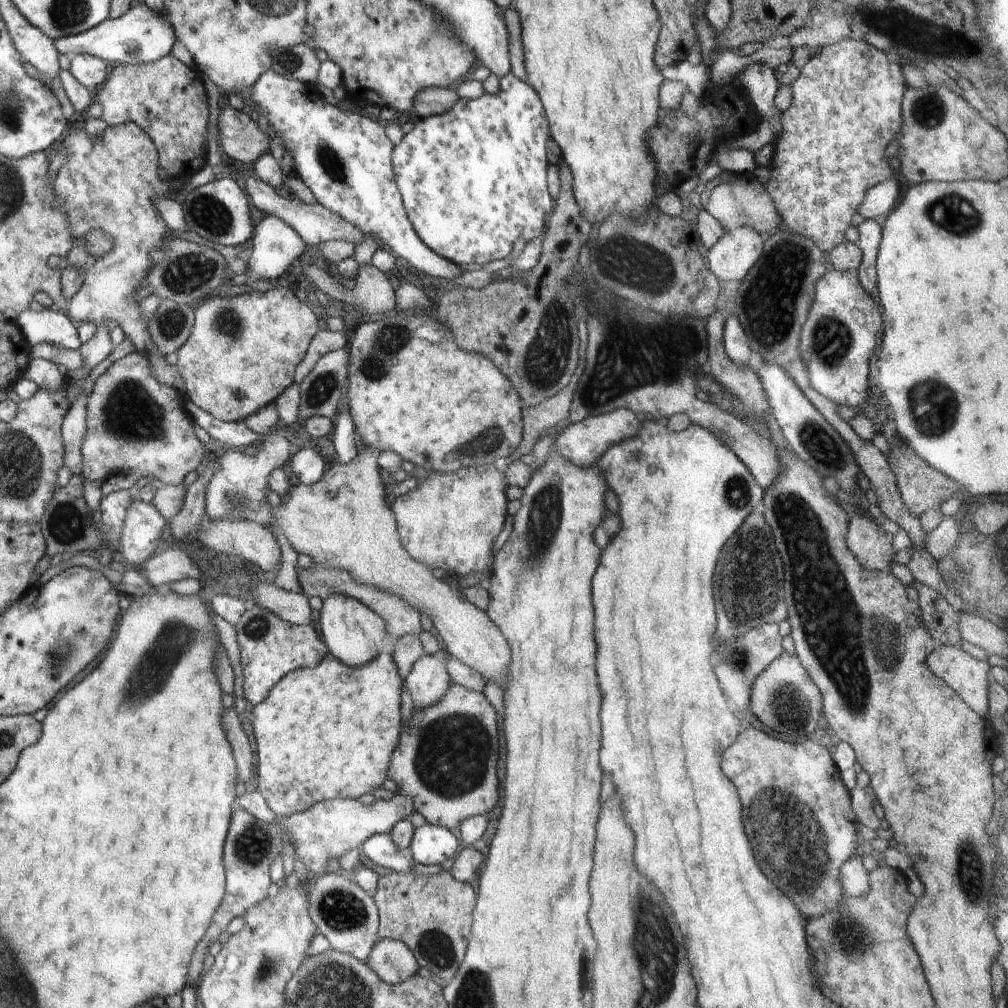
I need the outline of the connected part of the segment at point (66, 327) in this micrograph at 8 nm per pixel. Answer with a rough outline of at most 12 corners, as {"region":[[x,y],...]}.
{"region":[[36,307],[13,315],[28,342],[83,345],[62,311]]}

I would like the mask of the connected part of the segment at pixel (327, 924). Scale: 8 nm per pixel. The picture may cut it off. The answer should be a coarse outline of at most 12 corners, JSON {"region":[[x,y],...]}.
{"region":[[340,873],[310,881],[309,916],[330,948],[367,963],[372,897]]}

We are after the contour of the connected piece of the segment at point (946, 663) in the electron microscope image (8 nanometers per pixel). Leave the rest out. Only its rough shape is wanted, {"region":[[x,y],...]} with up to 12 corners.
{"region":[[936,645],[925,659],[980,717],[989,710],[988,661]]}

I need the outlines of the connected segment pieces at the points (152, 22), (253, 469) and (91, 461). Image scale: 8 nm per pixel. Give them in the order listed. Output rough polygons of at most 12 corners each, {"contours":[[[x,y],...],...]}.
{"contours":[[[146,4],[57,39],[59,54],[113,66],[171,53],[173,27]],[[290,436],[258,453],[232,449],[205,489],[206,520],[253,520],[270,472],[292,458]],[[146,353],[87,398],[82,476],[181,486],[212,452]]]}

